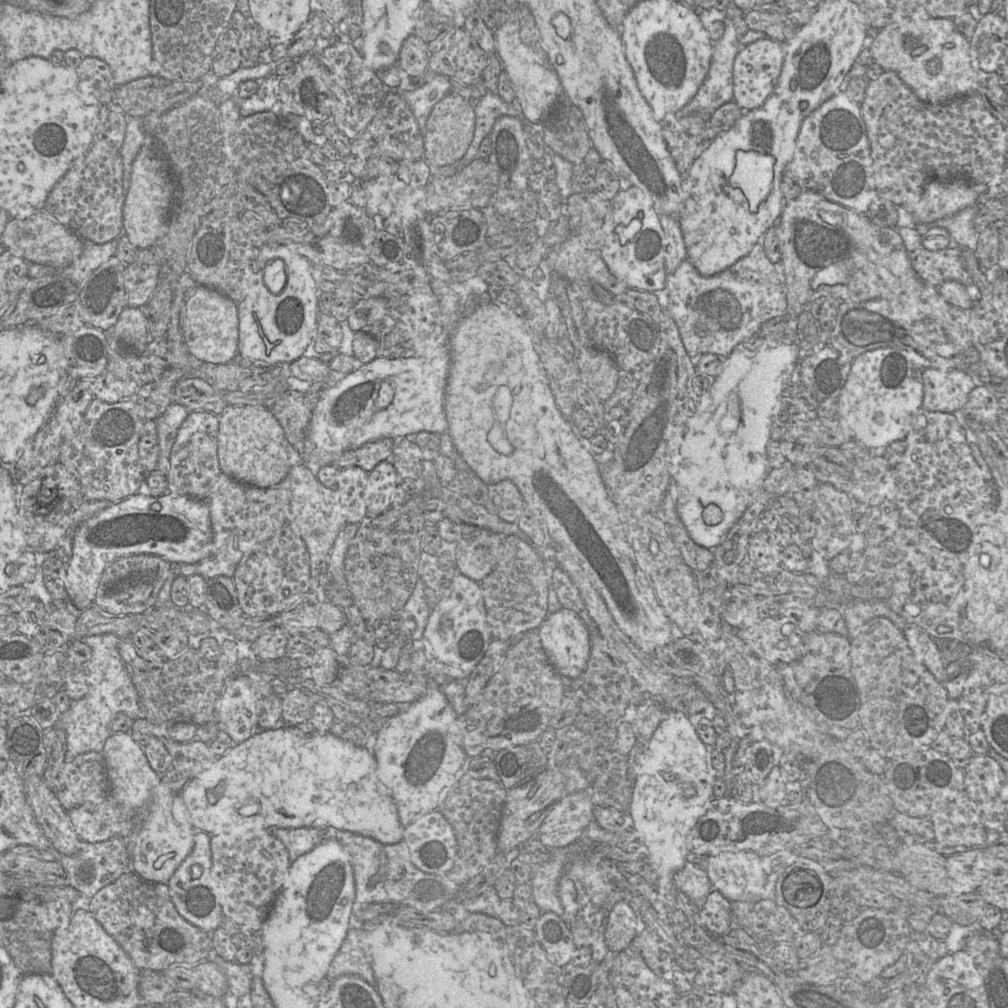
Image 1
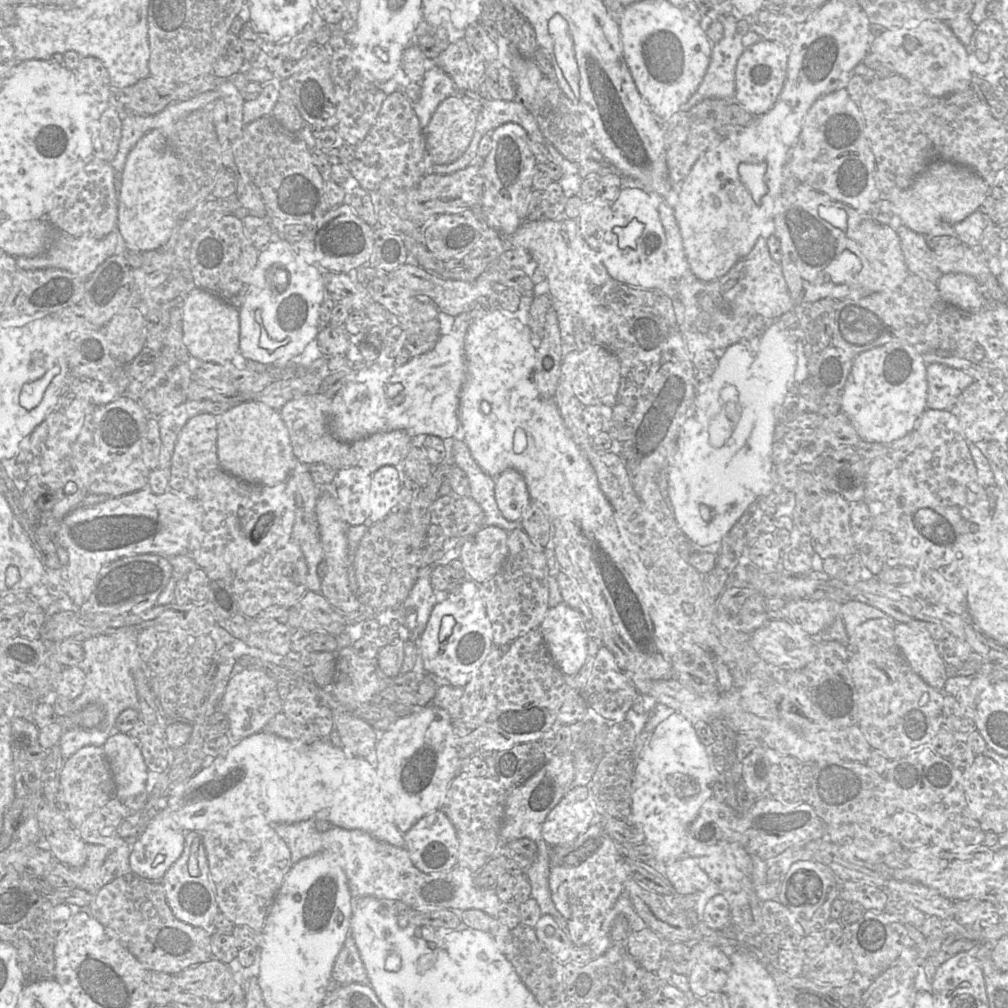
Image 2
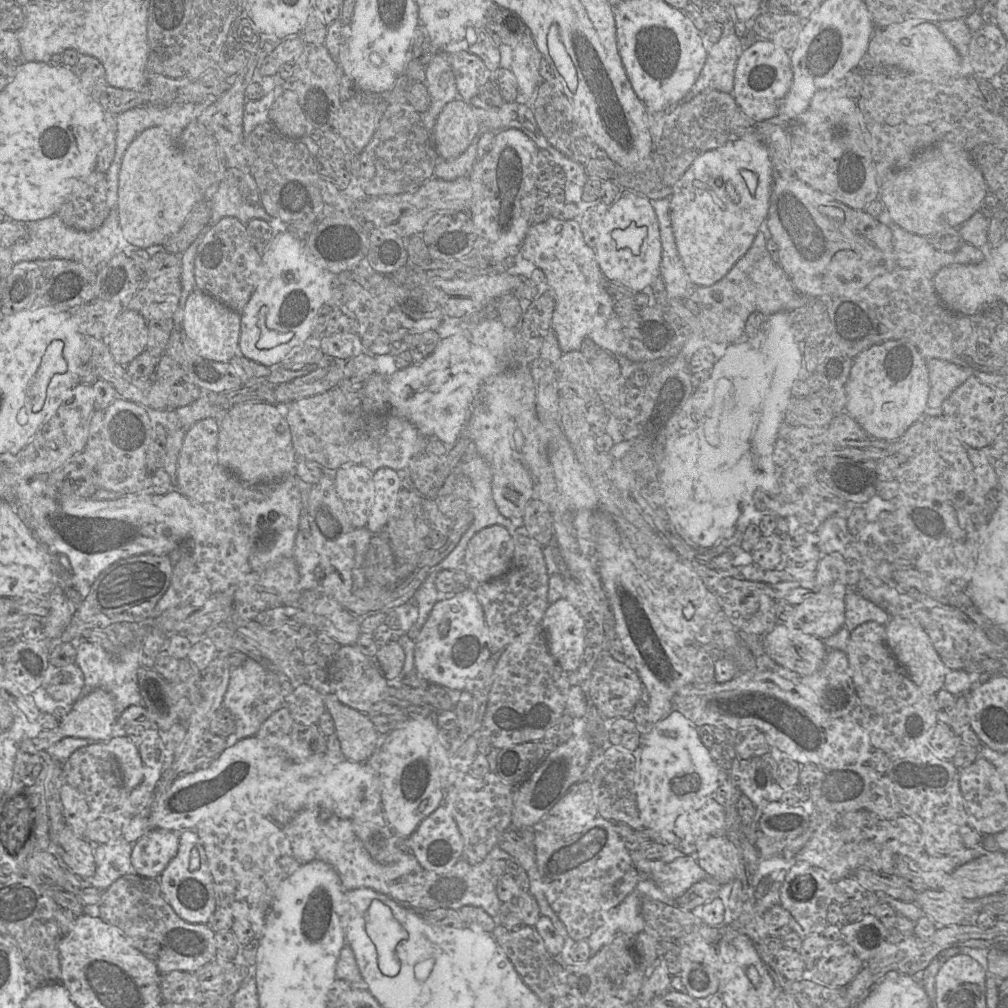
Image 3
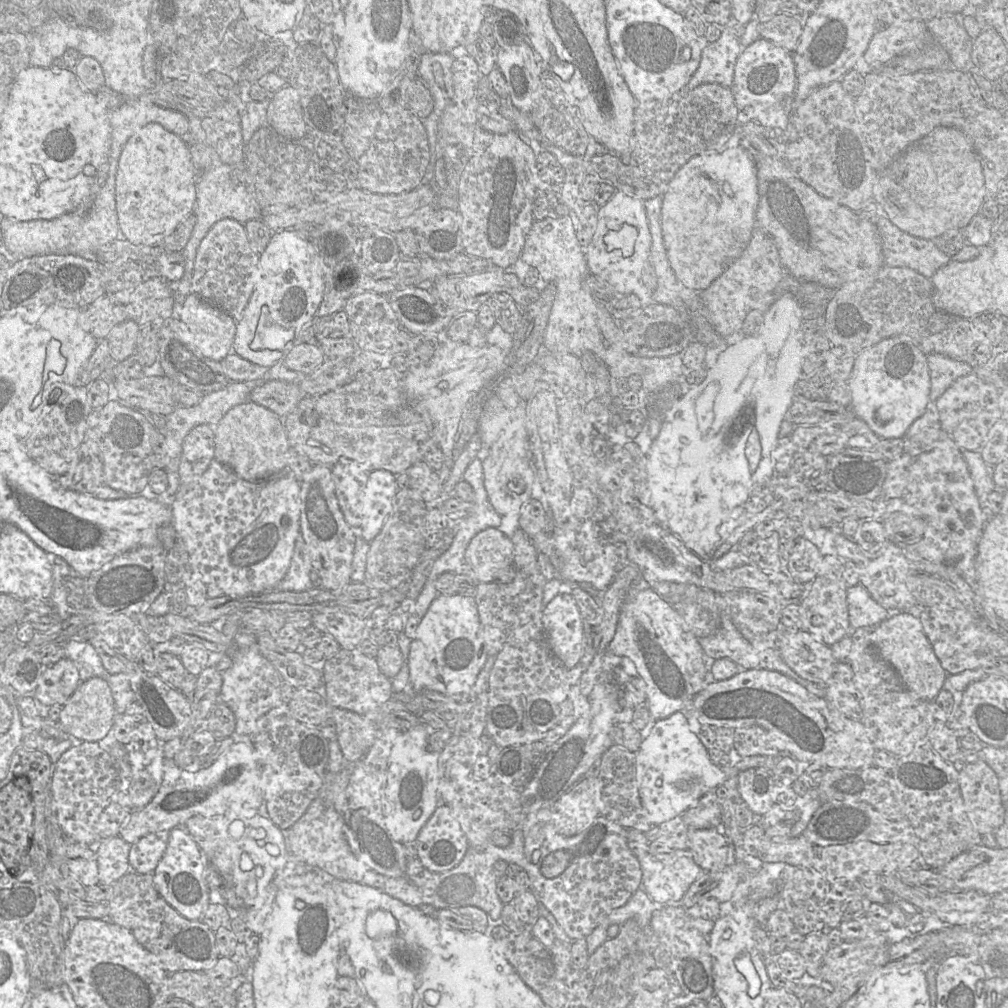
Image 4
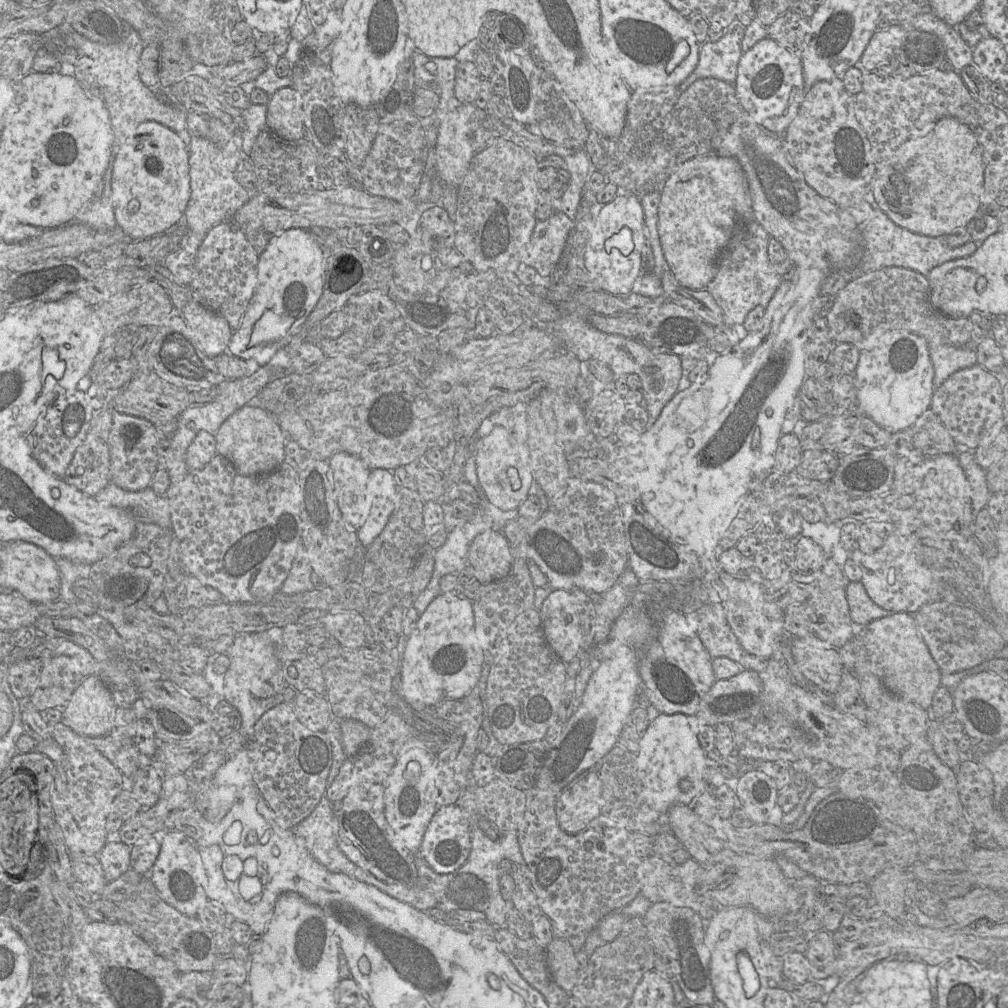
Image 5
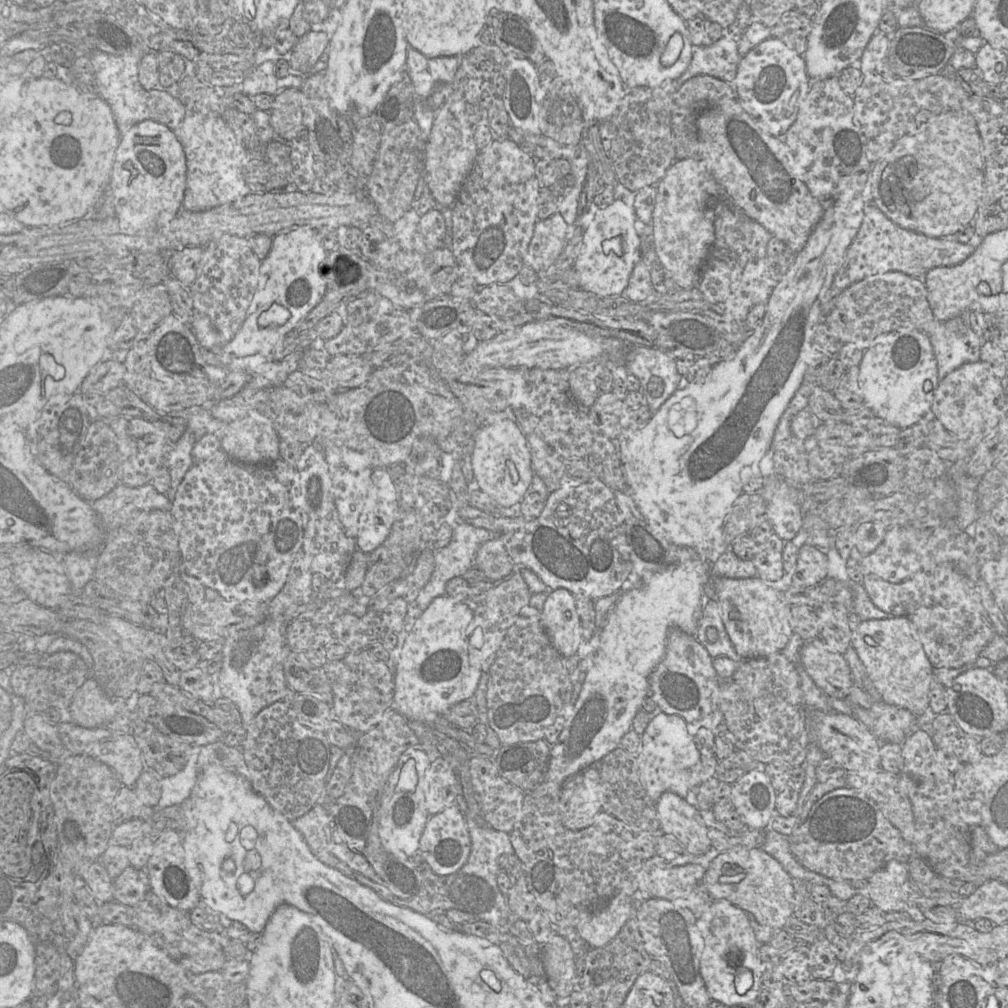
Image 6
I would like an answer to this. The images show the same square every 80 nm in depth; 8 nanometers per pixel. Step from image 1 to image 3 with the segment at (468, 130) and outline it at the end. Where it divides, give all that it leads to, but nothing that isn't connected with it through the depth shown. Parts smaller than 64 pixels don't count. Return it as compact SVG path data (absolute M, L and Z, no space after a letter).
M461 98L448 102L437 117L431 132L440 159L453 160L466 150L480 128L469 101Z

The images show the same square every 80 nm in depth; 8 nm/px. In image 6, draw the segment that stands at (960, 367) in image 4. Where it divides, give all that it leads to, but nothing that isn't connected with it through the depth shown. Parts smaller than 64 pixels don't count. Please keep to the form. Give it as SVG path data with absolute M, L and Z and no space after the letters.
M960 316L939 324L933 334L930 335L930 341L937 360L939 381L965 363L980 361L982 339L974 333Z

